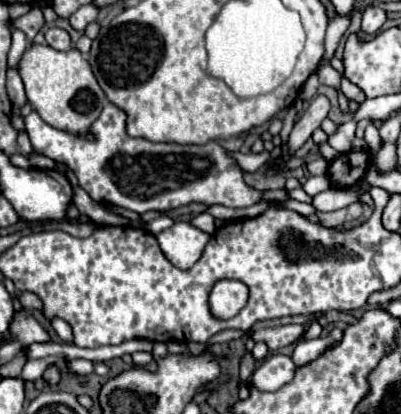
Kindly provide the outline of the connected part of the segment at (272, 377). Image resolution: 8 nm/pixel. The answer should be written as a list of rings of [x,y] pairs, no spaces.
[[[271,355],[263,359],[257,369],[253,371],[251,385],[259,391],[277,391],[283,385],[287,385],[295,375],[295,363],[287,355]]]

